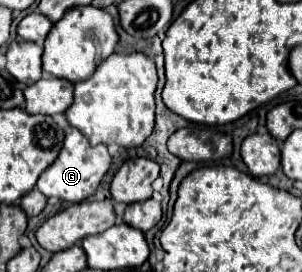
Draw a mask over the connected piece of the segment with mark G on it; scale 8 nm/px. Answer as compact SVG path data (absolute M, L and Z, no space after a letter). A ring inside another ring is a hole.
M69 125L65 129L65 141L59 151L59 159L53 161L51 167L47 167L47 171L41 173L37 189L47 197L57 197L69 203L81 203L95 193L109 167L111 167L111 155L107 151L107 145L91 145L89 139L81 135L81 131L77 131L77 127Z

